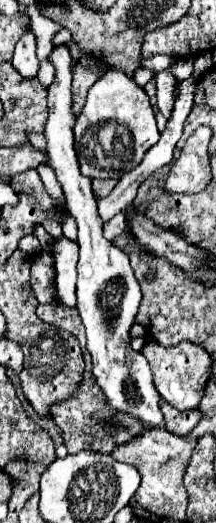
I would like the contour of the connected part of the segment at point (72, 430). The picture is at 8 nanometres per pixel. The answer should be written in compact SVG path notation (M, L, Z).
M84 350L84 360L86 360L86 370L80 390L70 400L52 406L52 418L64 432L64 446L68 448L68 454L76 454L82 450L112 454L116 446L122 446L124 442L130 442L132 438L144 434L150 426L144 426L144 422L136 422L132 414L120 414L118 410L112 410L104 398L104 392L100 390L100 386L96 386L96 380L92 378L92 360L86 350Z

